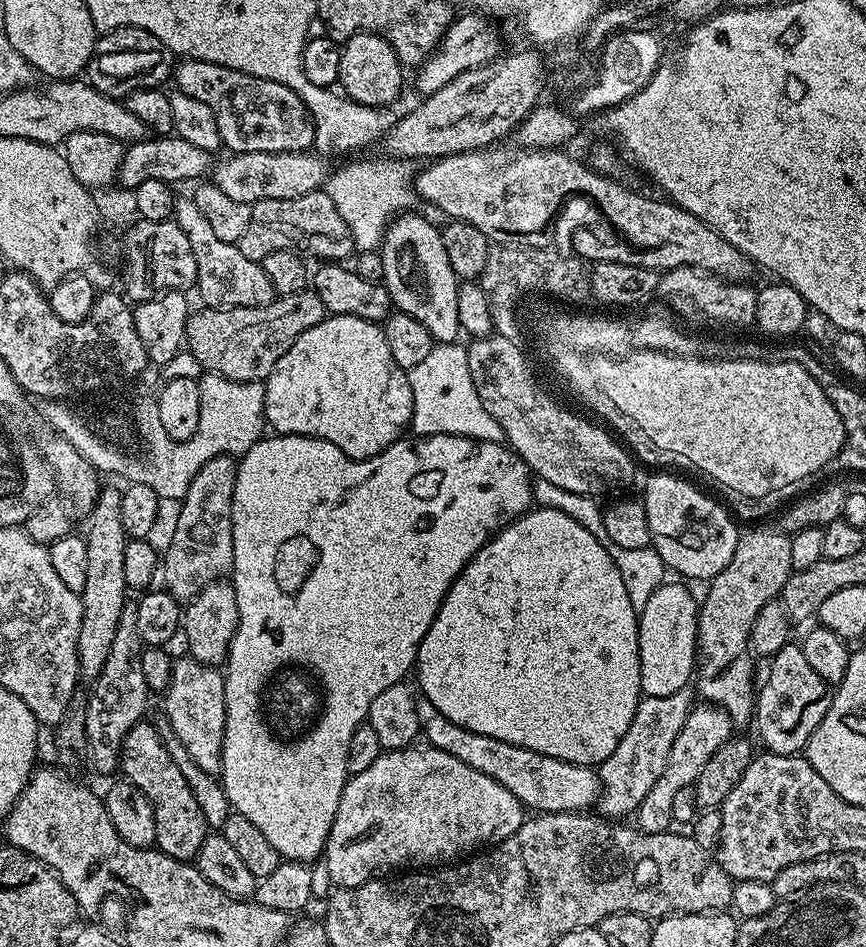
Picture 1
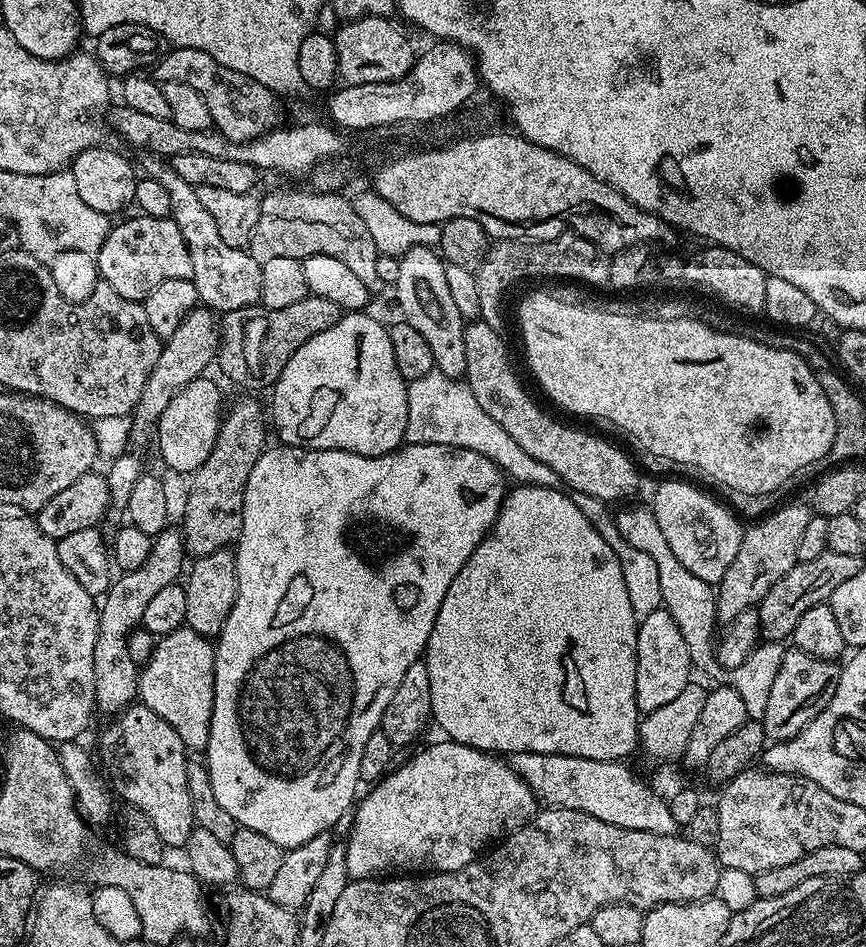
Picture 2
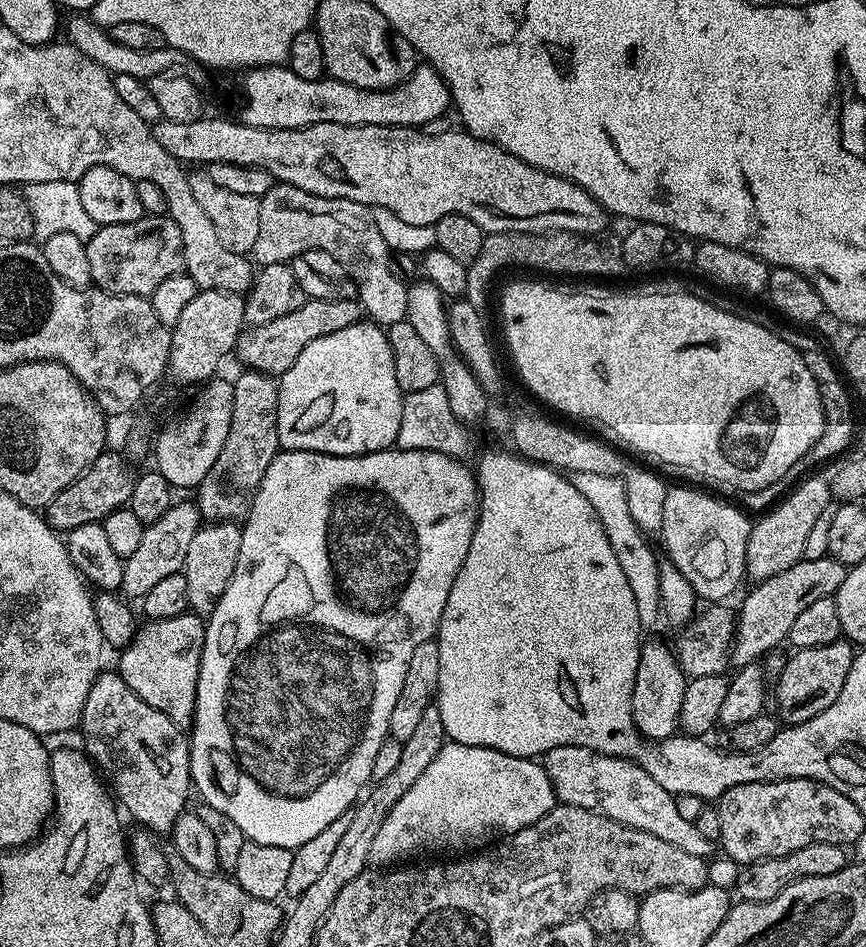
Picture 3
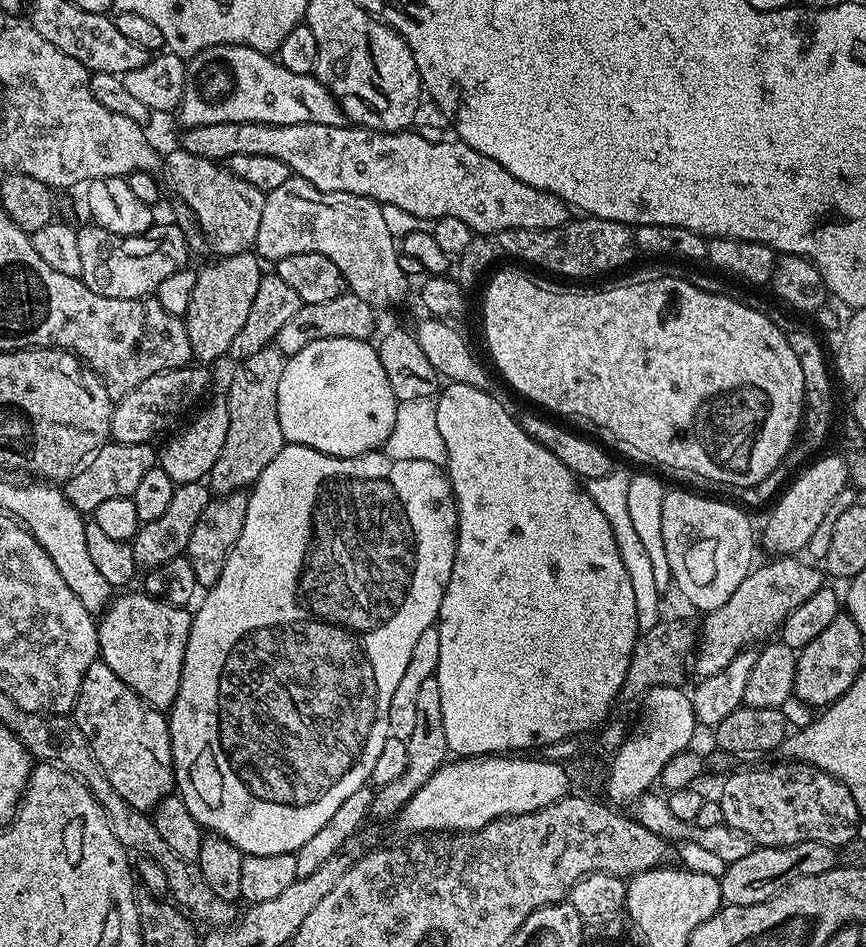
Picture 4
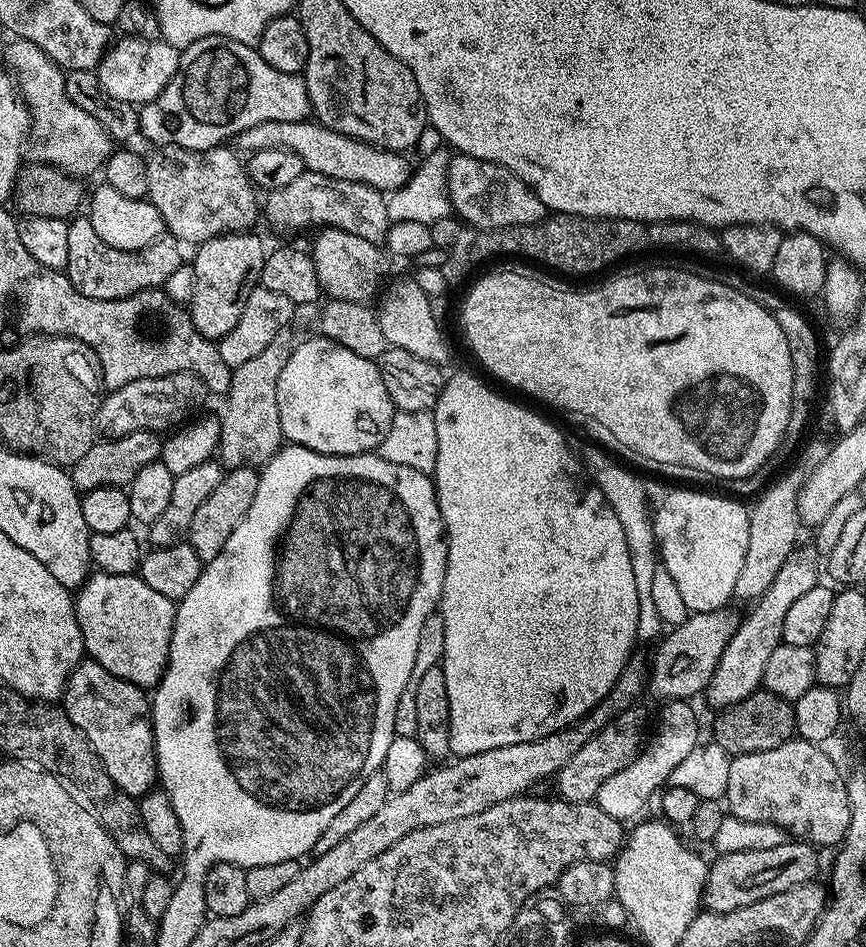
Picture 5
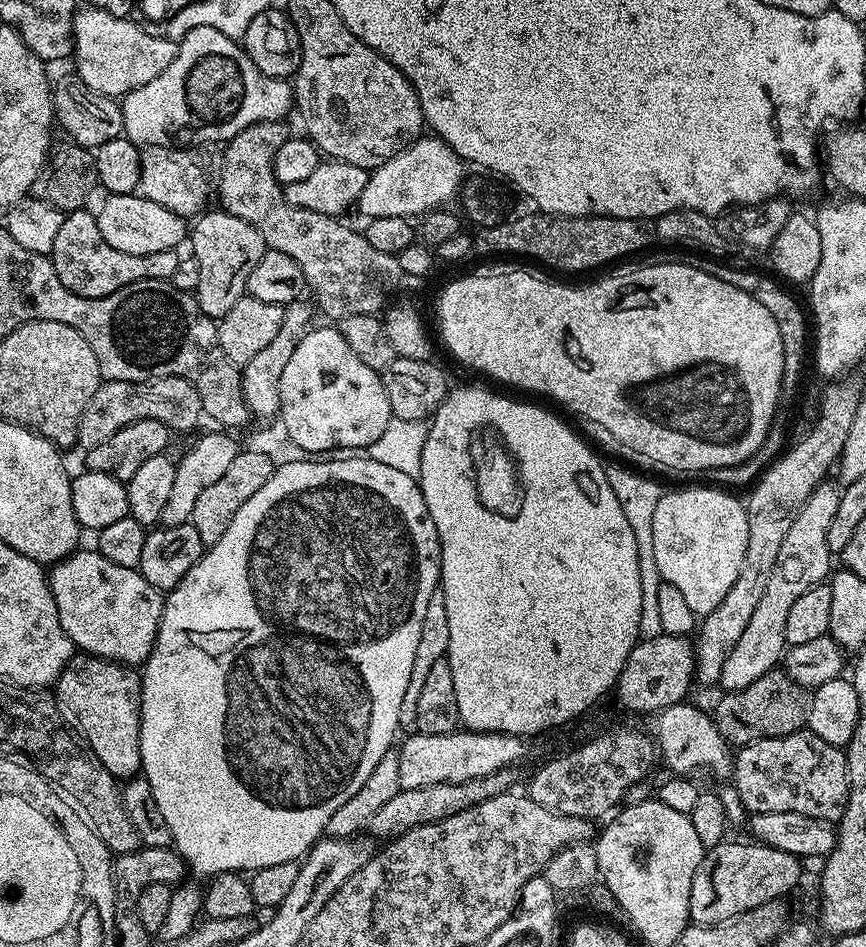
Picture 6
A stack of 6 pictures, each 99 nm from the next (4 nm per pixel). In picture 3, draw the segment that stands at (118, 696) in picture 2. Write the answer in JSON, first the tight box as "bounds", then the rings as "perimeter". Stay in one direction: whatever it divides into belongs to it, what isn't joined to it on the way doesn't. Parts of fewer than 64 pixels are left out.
{"bounds":[122,499,202,598],"perimeter":[[[191,499],[174,502],[158,522],[147,525],[142,534],[142,543],[138,550],[124,560],[124,573],[122,574],[122,592],[125,597],[136,596],[143,598],[150,586],[155,586],[162,578],[169,574],[183,572],[186,562],[186,549],[190,546],[194,534],[202,526],[202,517],[198,506]]]}

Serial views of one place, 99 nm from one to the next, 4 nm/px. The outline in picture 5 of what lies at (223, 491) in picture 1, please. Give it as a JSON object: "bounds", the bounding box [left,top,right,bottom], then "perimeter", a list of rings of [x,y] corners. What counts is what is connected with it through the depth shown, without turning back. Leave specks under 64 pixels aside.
{"bounds":[218,327,298,469],"perimeter":[[[291,327],[282,330],[282,334],[275,336],[262,354],[232,369],[230,390],[223,401],[224,416],[219,417],[218,459],[225,469],[263,466],[280,451],[284,435],[278,418],[278,374],[282,374],[282,366],[290,362],[290,354],[294,354],[296,349],[298,337],[294,332]]]}

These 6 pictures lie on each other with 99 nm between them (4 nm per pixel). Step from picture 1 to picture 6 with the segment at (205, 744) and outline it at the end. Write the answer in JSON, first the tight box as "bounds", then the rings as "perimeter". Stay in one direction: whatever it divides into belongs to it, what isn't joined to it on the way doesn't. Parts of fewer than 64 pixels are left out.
{"bounds":[48,550,165,665],"perimeter":[[[95,550],[84,551],[73,552],[71,556],[51,565],[50,568],[48,585],[58,606],[58,618],[62,622],[62,630],[66,630],[73,645],[81,653],[100,656],[103,660],[114,660],[118,664],[143,665],[156,644],[156,631],[162,618],[165,597],[160,589],[150,586],[150,582],[142,578],[139,570],[118,566],[118,562],[110,562],[110,558]]]}

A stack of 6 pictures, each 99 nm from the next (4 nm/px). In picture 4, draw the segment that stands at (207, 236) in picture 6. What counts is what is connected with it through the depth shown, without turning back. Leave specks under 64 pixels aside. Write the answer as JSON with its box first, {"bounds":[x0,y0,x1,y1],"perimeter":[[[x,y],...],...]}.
{"bounds":[182,252,262,362],"perimeter":[[[252,252],[222,256],[213,261],[213,264],[196,272],[194,294],[190,294],[190,306],[182,318],[190,338],[192,355],[200,362],[228,356],[230,342],[234,342],[238,330],[242,330],[242,325],[246,323],[246,314],[250,314],[250,302],[254,302],[254,294],[258,294],[262,275],[262,261]]]}

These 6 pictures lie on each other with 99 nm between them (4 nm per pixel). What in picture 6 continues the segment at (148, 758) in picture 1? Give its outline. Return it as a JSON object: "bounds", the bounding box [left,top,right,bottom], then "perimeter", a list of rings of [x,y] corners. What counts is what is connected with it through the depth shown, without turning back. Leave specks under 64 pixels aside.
{"bounds":[54,654,141,782],"perimeter":[[[76,654],[54,685],[54,695],[60,701],[60,707],[78,725],[80,735],[92,747],[102,766],[121,782],[141,771],[141,679],[141,673],[135,667],[103,660],[100,656]]]}

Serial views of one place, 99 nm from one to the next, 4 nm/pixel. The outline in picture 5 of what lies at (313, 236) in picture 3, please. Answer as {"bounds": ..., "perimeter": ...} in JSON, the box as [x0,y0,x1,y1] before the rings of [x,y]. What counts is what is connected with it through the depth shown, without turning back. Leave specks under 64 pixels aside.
{"bounds":[263,170,388,242],"perimeter":[[[306,170],[282,190],[267,193],[265,200],[268,201],[263,201],[263,215],[265,212],[276,228],[337,228],[373,242],[383,241],[388,232],[385,193],[365,184],[351,184]]]}

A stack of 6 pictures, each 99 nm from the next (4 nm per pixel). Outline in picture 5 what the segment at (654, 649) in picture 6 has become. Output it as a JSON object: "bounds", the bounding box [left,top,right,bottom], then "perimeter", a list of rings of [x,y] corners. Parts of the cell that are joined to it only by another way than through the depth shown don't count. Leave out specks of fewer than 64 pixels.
{"bounds":[646,607,737,701],"perimeter":[[[722,607],[713,612],[691,613],[681,624],[675,625],[669,631],[672,633],[668,637],[665,635],[655,645],[656,653],[653,654],[652,660],[650,656],[650,671],[646,681],[649,693],[664,696],[665,701],[691,701],[692,696],[698,695],[699,692],[701,695],[707,689],[710,678],[722,658],[722,650],[726,650],[728,639],[736,632],[737,617],[732,617],[728,611],[727,607]]]}

